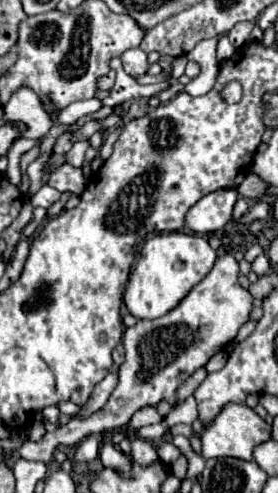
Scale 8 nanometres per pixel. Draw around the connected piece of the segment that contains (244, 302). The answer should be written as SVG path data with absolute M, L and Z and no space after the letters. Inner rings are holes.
M227 253L215 261L209 275L199 285L195 285L187 297L167 315L153 321L141 319L133 327L127 327L123 333L123 347L127 345L127 349L125 363L119 367L119 385L111 393L105 407L85 421L73 419L55 433L45 433L41 441L27 439L17 451L19 457L49 463L57 445L73 447L87 435L127 427L135 411L145 405L157 405L161 399L167 399L171 405L175 405L177 387L199 367L205 367L205 363L215 353L225 349L237 335L239 327L249 319L253 297L237 283L237 273L237 261Z

